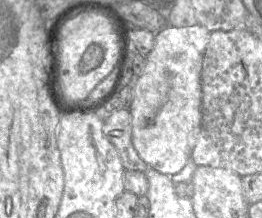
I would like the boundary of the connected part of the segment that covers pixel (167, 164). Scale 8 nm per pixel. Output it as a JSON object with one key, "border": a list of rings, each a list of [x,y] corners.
{"border":[[[200,24],[190,27],[165,26],[155,34],[155,44],[146,57],[143,71],[133,87],[129,106],[132,126],[132,144],[139,157],[154,170],[171,176],[191,160],[201,126],[201,69],[211,32]]]}

